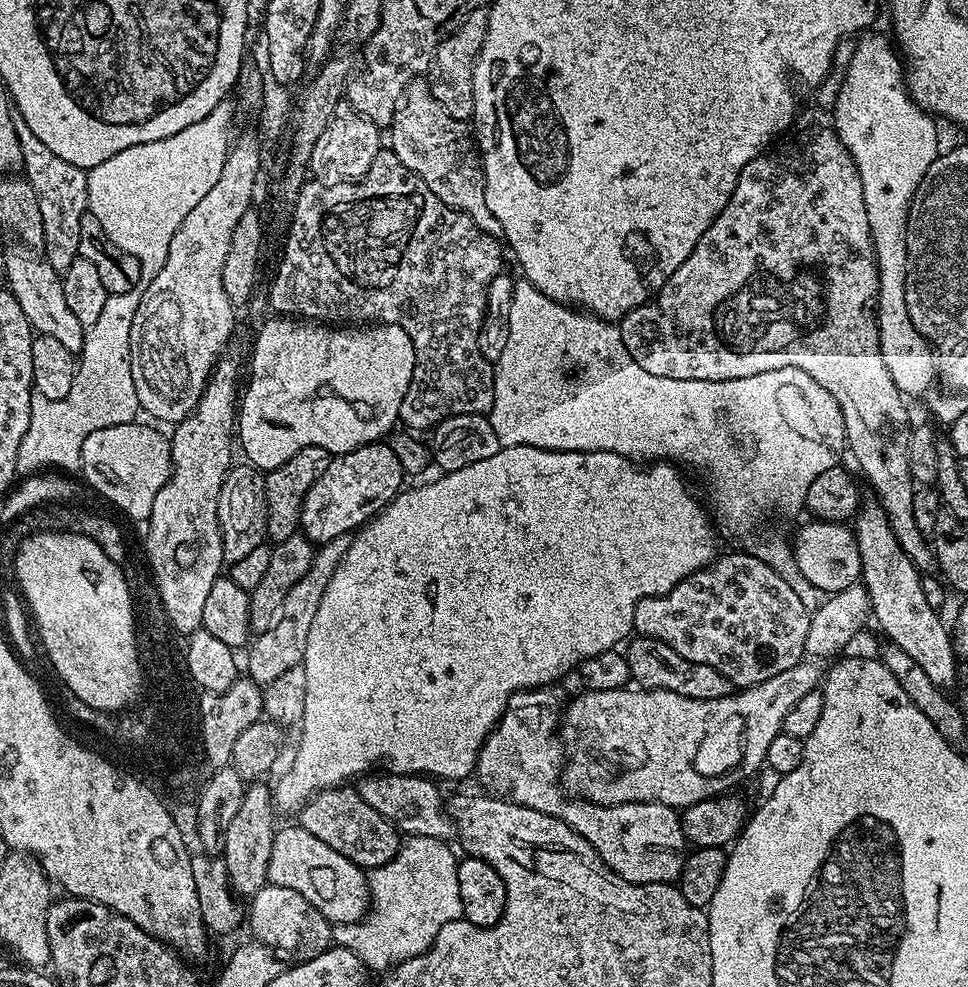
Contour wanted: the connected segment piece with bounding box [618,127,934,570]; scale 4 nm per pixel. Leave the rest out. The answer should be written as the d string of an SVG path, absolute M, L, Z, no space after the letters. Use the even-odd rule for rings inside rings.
M831 127L828 128L804 128L801 132L793 131L787 138L781 139L779 142L773 143L771 147L754 157L742 170L742 174L738 178L738 182L734 186L734 194L730 194L730 198L726 202L726 206L718 214L718 218L714 218L714 222L706 230L706 234L702 234L702 238L698 238L698 246L694 246L694 250L690 250L690 258L686 258L686 262L682 262L682 266L678 266L678 270L674 270L674 274L670 274L670 278L664 281L659 292L653 295L651 300L647 300L642 306L638 306L634 310L630 310L625 314L623 320L619 321L618 327L622 334L622 342L626 342L626 350L630 350L630 358L634 358L634 362L638 362L638 366L642 366L642 370L646 370L650 374L658 374L662 378L682 378L683 380L733 380L734 378L750 378L754 374L762 374L770 370L782 370L783 368L797 368L798 370L806 370L806 374L810 374L810 378L814 378L814 382L818 382L818 386L822 386L822 390L826 390L840 404L842 410L842 418L844 419L844 435L846 437L846 448L854 459L860 463L862 471L868 475L868 482L876 492L880 505L886 510L890 526L894 530L894 534L898 538L898 542L902 542L902 550L906 550L906 554L916 563L917 568L928 570L934 564L934 549L930 543L929 537L918 526L918 522L914 522L914 494L917 490L917 483L910 474L910 434L914 427L914 421L908 417L909 401L903 392L900 392L898 386L895 385L894 378L890 376L890 371L883 362L883 354L880 349L880 331L877 328L877 317L874 315L873 304L877 299L879 290L879 272L876 269L875 248L872 245L871 228L867 221L866 202L863 201L863 186L859 178L859 170L856 168L855 160L848 152L846 146L840 141L837 133Z

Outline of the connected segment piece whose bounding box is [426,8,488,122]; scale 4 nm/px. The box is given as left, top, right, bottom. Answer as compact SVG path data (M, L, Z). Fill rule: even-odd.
M479 8L459 21L455 29L447 33L444 39L440 41L439 46L436 47L436 56L432 59L432 66L426 79L434 98L438 98L438 106L442 106L442 110L446 110L446 114L450 114L450 118L455 120L471 121L474 110L474 70L476 69L476 59L480 57L482 42L486 38L487 29L488 8Z

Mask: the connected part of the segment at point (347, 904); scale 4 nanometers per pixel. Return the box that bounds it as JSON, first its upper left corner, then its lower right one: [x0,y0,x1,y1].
[268,826,372,926]

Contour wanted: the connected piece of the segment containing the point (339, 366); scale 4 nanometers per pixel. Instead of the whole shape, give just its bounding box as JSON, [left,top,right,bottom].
[238,314,416,470]

